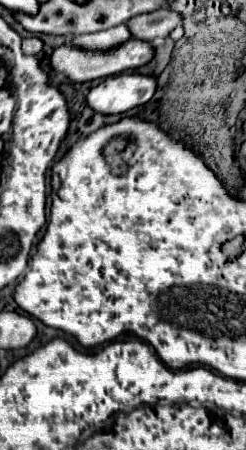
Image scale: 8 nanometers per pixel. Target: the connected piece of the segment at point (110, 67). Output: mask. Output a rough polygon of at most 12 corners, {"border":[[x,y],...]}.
{"border":[[132,38],[110,54],[64,44],[52,68],[74,82],[108,78],[150,62],[150,42]]}

